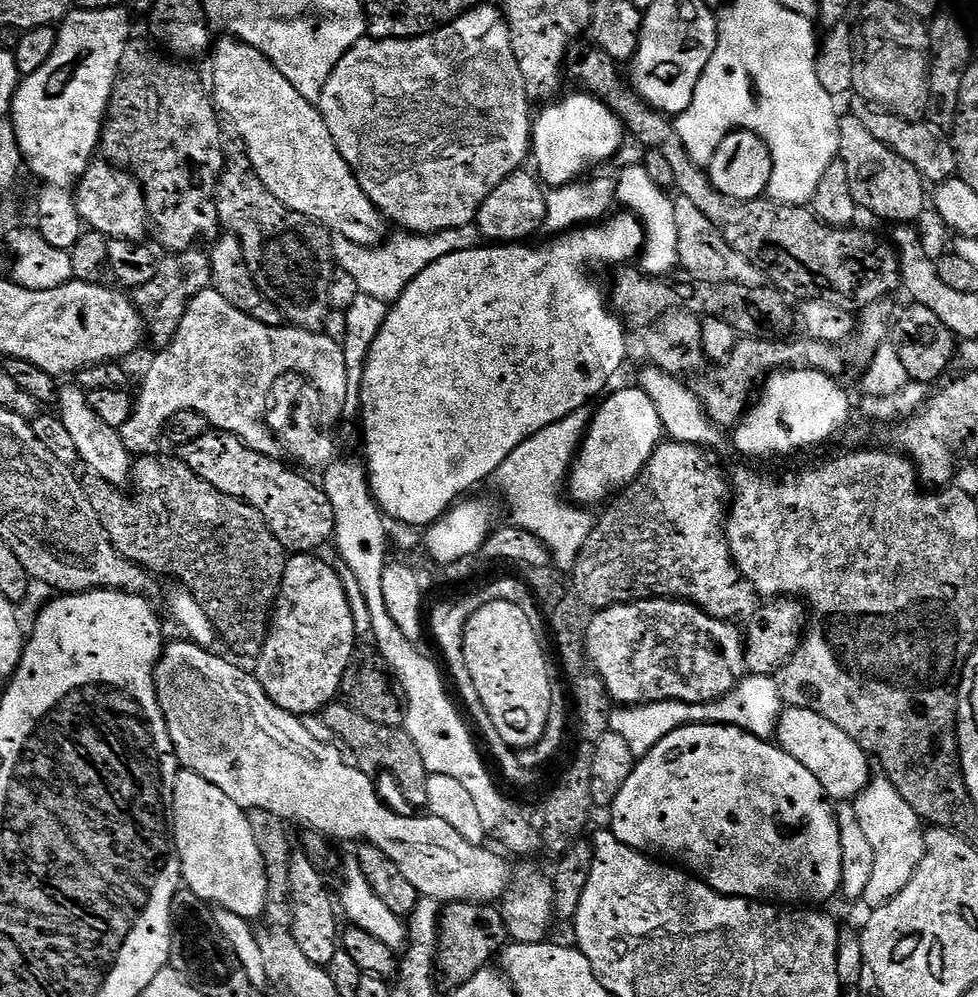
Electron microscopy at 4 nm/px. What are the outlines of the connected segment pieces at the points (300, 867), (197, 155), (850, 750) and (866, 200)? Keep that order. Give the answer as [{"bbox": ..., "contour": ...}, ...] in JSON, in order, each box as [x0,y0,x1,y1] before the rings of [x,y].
[{"bbox":[289,850,342,966],"contour":[[[303,850],[292,853],[292,866],[289,872],[289,883],[294,888],[294,900],[296,902],[296,925],[291,925],[292,937],[302,946],[302,954],[310,958],[310,962],[321,966],[331,965],[336,952],[342,948],[342,924],[336,921],[338,916],[338,904],[328,893],[324,885],[324,876],[316,868],[311,856]]]},{"bbox":[102,38,226,250],"contour":[[[133,38],[128,41],[120,63],[120,75],[116,82],[116,88],[112,91],[112,100],[108,104],[108,115],[102,133],[102,156],[104,152],[103,159],[105,161],[115,164],[117,168],[135,174],[142,181],[144,195],[148,197],[148,211],[154,221],[155,231],[156,228],[160,231],[161,237],[159,236],[159,239],[165,249],[187,250],[203,245],[203,240],[215,241],[221,235],[222,225],[218,214],[218,206],[216,205],[216,192],[220,189],[220,177],[224,175],[226,165],[224,165],[224,132],[220,129],[219,119],[221,120],[221,117],[218,115],[218,109],[213,97],[210,95],[210,88],[205,77],[203,80],[192,69],[192,66],[184,62],[177,62],[171,55],[165,54],[151,39],[139,40],[139,38]]]},{"bbox":[774,707,874,801],"contour":[[[787,707],[780,714],[774,740],[786,754],[790,754],[790,758],[802,762],[802,766],[806,766],[806,770],[810,770],[810,774],[818,778],[818,782],[824,787],[825,796],[833,801],[855,801],[874,779],[873,765],[862,746],[854,742],[854,738],[850,738],[846,730],[838,730],[838,726],[830,722],[830,718],[814,714],[814,710]]]},{"bbox":[840,115,930,226],"contour":[[[859,115],[840,116],[840,154],[848,173],[857,209],[873,212],[880,220],[894,220],[898,226],[908,226],[930,204],[930,188],[914,165],[902,158],[890,146],[878,142],[860,121]]]}]

